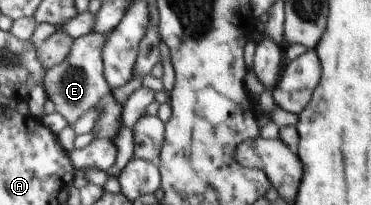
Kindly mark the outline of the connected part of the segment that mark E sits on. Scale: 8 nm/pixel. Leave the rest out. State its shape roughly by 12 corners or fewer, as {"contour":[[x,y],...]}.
{"contour":[[107,35],[75,36],[43,89],[70,127],[111,93]]}

